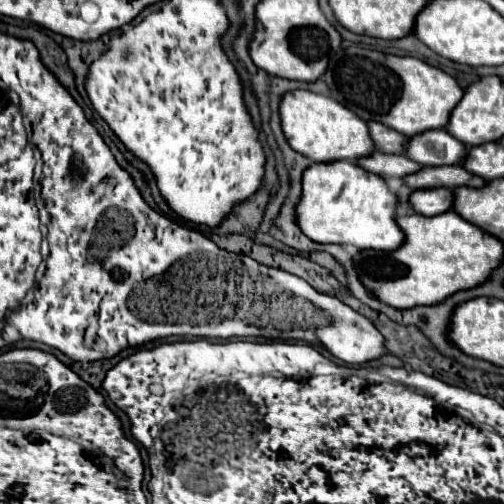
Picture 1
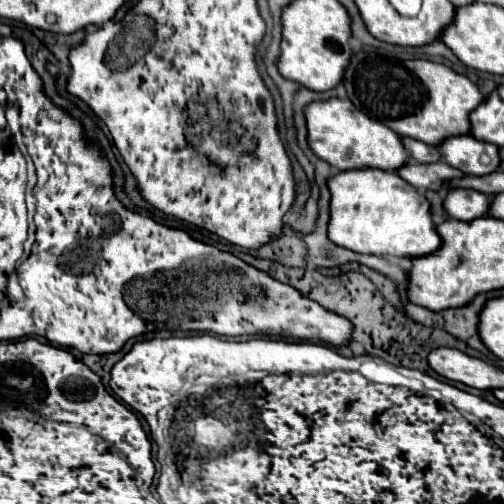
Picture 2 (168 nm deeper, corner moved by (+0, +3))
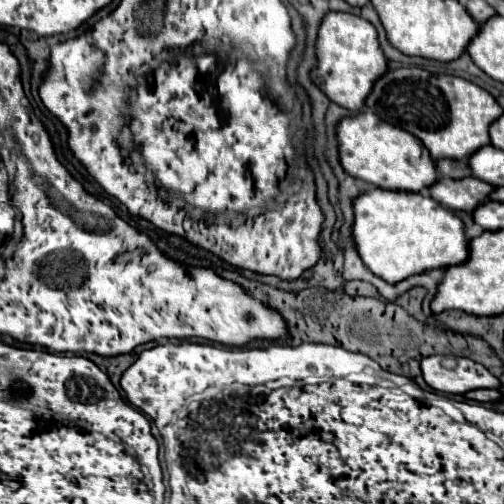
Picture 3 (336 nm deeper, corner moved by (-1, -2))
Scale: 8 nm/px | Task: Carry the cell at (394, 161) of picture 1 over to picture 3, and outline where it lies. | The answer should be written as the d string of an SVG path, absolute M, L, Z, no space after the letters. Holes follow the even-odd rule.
M468 177L468 179L438 179L436 185L430 187L430 195L444 207L452 211L466 211L472 213L490 199L490 191L494 187L482 179Z

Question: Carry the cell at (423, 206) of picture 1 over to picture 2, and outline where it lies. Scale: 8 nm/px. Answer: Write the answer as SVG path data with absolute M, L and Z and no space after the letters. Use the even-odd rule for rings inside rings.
M449 188L447 196L443 198L443 208L451 218L469 222L469 220L475 220L487 214L489 200L491 200L489 196L475 192L475 190Z

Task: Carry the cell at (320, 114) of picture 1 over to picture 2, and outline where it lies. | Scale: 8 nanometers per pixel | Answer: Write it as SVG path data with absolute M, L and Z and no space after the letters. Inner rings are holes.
M329 98L323 102L311 102L303 110L307 122L307 144L309 148L327 164L337 170L355 170L355 168L379 168L379 170L397 170L407 162L407 154L391 128L383 126L377 120L361 114L349 100Z

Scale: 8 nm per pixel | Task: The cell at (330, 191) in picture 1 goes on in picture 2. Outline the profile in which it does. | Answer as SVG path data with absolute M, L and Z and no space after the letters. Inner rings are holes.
M361 168L361 170L347 170L337 172L335 176L327 178L327 188L331 194L329 200L329 224L327 234L329 240L337 246L355 250L359 254L391 254L399 258L419 258L429 252L435 252L441 244L441 238L435 230L435 224L429 218L429 202L421 192L413 186L403 182L397 174L379 168Z

